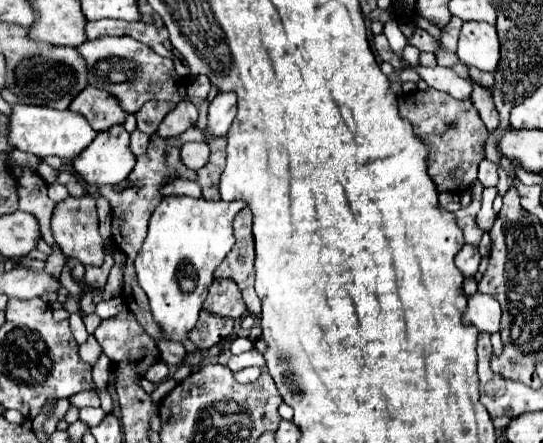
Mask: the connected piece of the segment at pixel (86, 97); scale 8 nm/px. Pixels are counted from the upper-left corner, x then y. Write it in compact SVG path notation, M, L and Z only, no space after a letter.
M91 85L75 97L69 109L85 115L85 119L91 123L91 127L95 127L95 131L107 131L113 125L123 125L129 115L121 109L115 95Z

